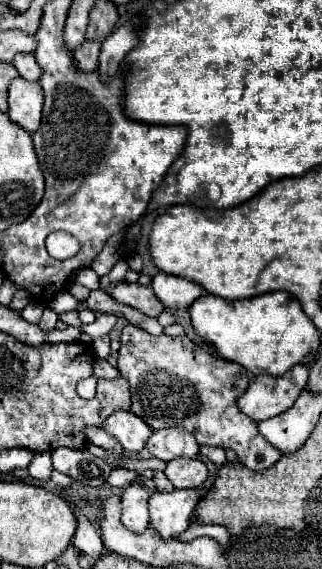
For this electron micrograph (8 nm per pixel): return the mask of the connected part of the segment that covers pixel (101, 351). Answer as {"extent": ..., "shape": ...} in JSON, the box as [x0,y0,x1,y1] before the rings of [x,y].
{"extent":[91,335,111,359],"shape":[[[108,335],[92,341],[91,348],[93,349],[95,356],[100,357],[101,359],[107,358],[111,352],[110,341]]]}

